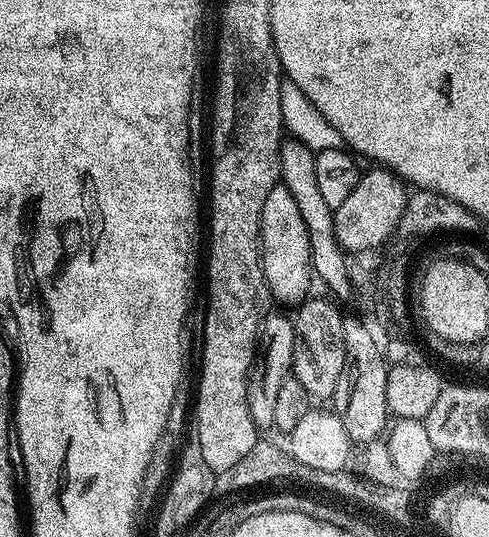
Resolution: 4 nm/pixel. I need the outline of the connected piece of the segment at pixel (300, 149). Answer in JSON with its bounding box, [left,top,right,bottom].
[280,139,349,297]

